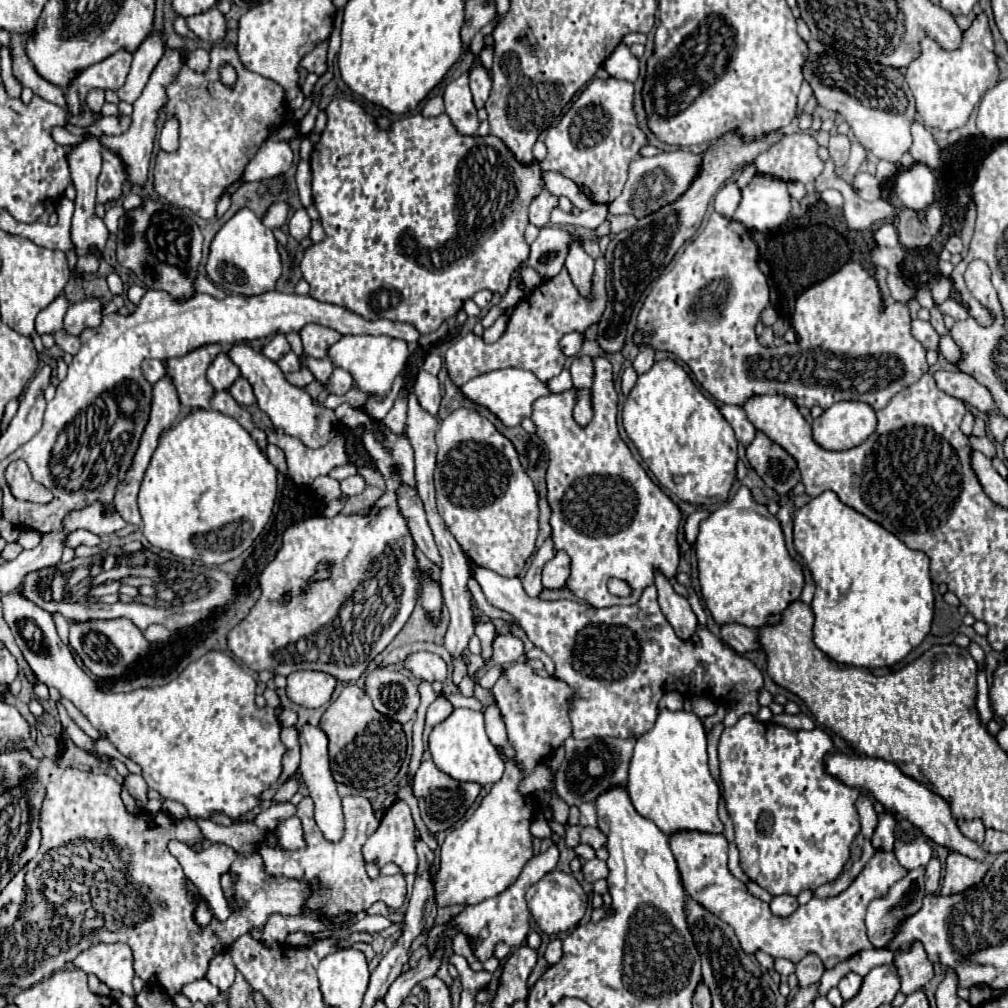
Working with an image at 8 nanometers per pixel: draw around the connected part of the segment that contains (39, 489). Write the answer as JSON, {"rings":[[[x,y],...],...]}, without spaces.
{"rings":[[[14,460],[14,462],[8,464],[6,482],[8,482],[14,498],[18,498],[18,500],[46,504],[46,502],[50,502],[54,498],[50,494],[50,490],[46,490],[42,484],[32,480],[28,464],[24,460]]]}

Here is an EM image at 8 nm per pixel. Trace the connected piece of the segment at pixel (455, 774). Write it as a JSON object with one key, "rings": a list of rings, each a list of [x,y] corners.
{"rings":[[[456,708],[442,724],[432,730],[430,752],[438,770],[458,782],[478,782],[484,786],[498,782],[504,774],[504,760],[486,736],[484,714],[470,708]]]}

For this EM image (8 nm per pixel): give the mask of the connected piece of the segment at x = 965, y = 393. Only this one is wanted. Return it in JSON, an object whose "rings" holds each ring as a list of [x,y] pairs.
{"rings":[[[938,370],[938,372],[934,372],[934,380],[942,392],[946,392],[986,414],[994,414],[994,400],[990,396],[990,392],[986,390],[986,386],[982,386],[974,378],[970,378],[970,374],[964,374],[960,370],[954,370],[954,372]]]}

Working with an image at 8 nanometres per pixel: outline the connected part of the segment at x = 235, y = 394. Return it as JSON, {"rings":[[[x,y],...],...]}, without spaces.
{"rings":[[[242,376],[228,388],[228,392],[230,392],[232,398],[234,398],[238,404],[242,404],[242,406],[248,406],[248,404],[252,404],[252,402],[256,400],[250,382],[248,382],[246,378],[242,378]]]}

